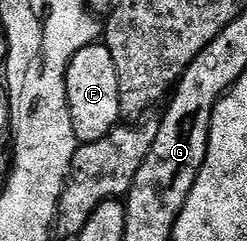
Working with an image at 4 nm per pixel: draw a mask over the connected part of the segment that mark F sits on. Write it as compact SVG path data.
M93 44L82 48L70 60L66 80L66 96L70 104L70 120L74 120L74 136L77 143L102 140L121 121L118 100L118 72L114 68L114 56L107 45Z

